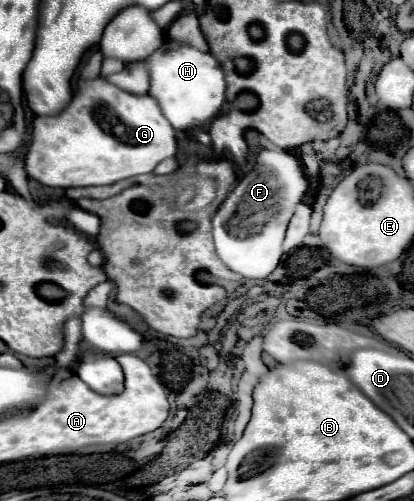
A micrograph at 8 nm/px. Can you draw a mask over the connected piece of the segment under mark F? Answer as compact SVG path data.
M269 149L261 151L257 159L259 161L255 163L255 167L237 183L237 187L229 193L229 197L223 201L217 215L213 217L213 239L215 239L215 249L217 249L219 259L231 271L243 275L245 279L265 279L279 265L279 261L283 257L281 243L285 237L285 229L295 211L295 205L301 203L301 199L309 187L299 159L295 159L287 153L269 151Z

